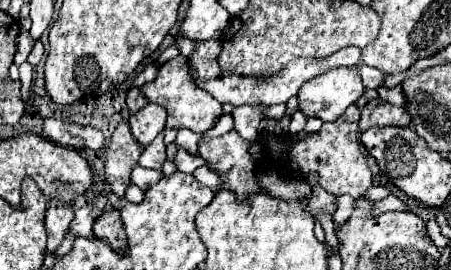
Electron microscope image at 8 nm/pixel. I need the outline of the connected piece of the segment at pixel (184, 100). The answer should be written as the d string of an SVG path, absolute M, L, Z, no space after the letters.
M173 57L157 71L157 77L141 87L141 93L149 99L149 103L161 105L167 111L167 129L191 129L195 133L209 131L219 117L223 115L223 107L215 97L209 97L203 89L193 85L193 79L185 73L185 57Z

